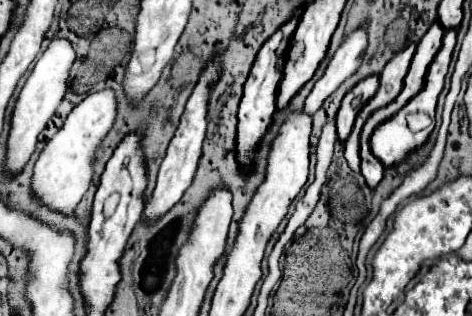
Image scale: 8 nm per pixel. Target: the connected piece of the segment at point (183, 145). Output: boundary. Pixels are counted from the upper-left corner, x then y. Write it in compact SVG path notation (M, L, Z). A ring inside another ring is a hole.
M213 59L209 63L209 67L205 69L205 73L201 75L193 95L189 97L187 101L187 107L185 107L185 113L181 115L181 123L167 147L167 153L163 157L163 163L159 167L159 173L157 173L157 185L153 189L153 195L151 199L145 201L145 209L143 209L143 217L141 221L153 225L155 221L159 221L179 199L181 195L185 193L185 189L189 187L189 183L193 181L193 175L197 171L197 163L199 163L199 157L201 157L201 147L203 147L203 139L205 139L205 129L207 129L207 103L209 103L209 83L215 83L217 81L217 59Z

